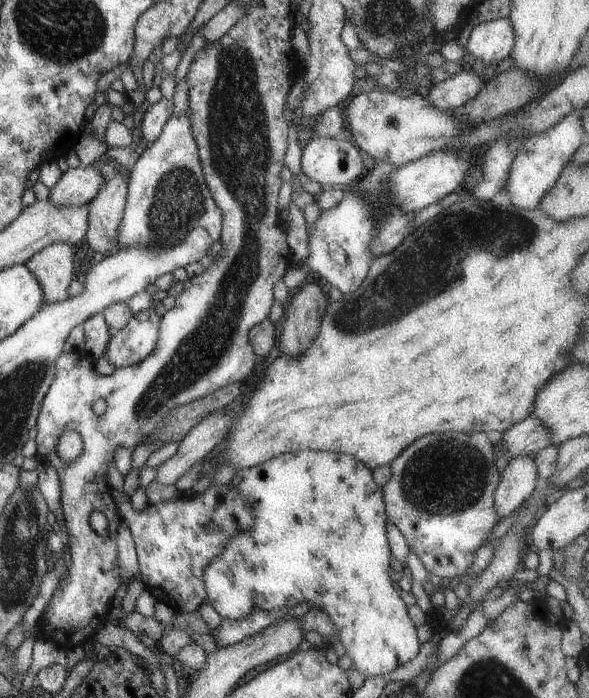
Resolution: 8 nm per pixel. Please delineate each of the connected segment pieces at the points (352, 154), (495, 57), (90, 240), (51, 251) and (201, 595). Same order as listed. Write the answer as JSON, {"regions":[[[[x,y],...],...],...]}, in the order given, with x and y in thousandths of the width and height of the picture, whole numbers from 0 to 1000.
{"regions":[[[[591,193],[579,196],[531,195],[513,218],[513,248],[552,268],[582,268],[606,261],[618,244],[615,221]]],[[[849,26],[808,36],[789,69],[808,85],[839,95],[859,85],[871,67],[869,32],[862,26]]],[[[166,228],[166,232],[161,231],[158,238],[163,238],[163,244],[173,244],[177,264],[173,264],[170,275],[149,292],[153,307],[149,307],[149,330],[144,340],[146,347],[160,361],[180,364],[180,361],[197,360],[197,352],[200,352],[200,327],[204,327],[204,318],[207,318],[214,298],[219,255],[217,249],[200,246],[194,232],[170,232]]],[[[95,347],[71,355],[44,375],[44,384],[54,393],[61,393],[61,401],[71,410],[76,436],[105,433],[117,427],[115,410],[129,400],[127,370],[127,352],[112,347]]],[[[390,692],[377,693],[377,696],[357,695],[333,713],[312,713],[309,706],[312,705],[307,705],[307,709],[295,716],[253,719],[238,735],[228,732],[221,711],[214,711],[214,719],[207,716],[204,719],[207,725],[200,725],[200,731],[207,736],[207,745],[211,745],[207,748],[221,756],[228,771],[239,831],[246,844],[265,857],[265,861],[289,868],[299,877],[331,878],[351,860],[348,831],[343,831],[346,814],[367,799],[367,794],[374,794],[374,788],[380,785],[380,777],[390,768],[401,768],[407,759],[418,759],[428,754],[431,736],[421,719],[414,719],[414,713],[401,705],[401,699],[390,696]]]]}

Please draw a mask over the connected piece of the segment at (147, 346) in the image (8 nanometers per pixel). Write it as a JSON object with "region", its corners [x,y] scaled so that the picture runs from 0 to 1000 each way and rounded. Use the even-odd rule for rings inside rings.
{"region":[[[261,443],[226,450],[211,470],[183,490],[180,511],[195,527],[228,524],[265,499],[272,458]]]}

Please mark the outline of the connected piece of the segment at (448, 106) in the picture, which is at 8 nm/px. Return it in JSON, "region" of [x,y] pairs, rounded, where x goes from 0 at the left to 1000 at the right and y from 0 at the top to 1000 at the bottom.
{"region":[[[781,100],[754,117],[733,120],[723,143],[730,152],[761,160],[801,143],[820,122],[815,109],[805,106],[801,100]]]}

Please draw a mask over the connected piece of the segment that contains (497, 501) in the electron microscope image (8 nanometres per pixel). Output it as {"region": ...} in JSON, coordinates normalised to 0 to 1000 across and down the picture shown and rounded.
{"region":[[[905,652],[864,658],[839,702],[839,731],[846,742],[869,739],[915,693]]]}

